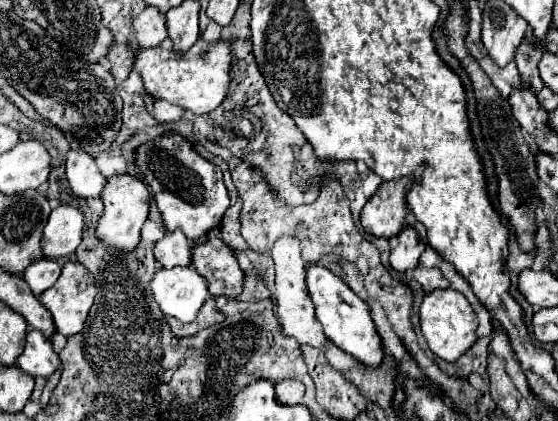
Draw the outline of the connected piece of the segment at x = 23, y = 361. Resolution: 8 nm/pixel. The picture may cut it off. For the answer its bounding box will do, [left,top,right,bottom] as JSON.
[18,329,62,377]

